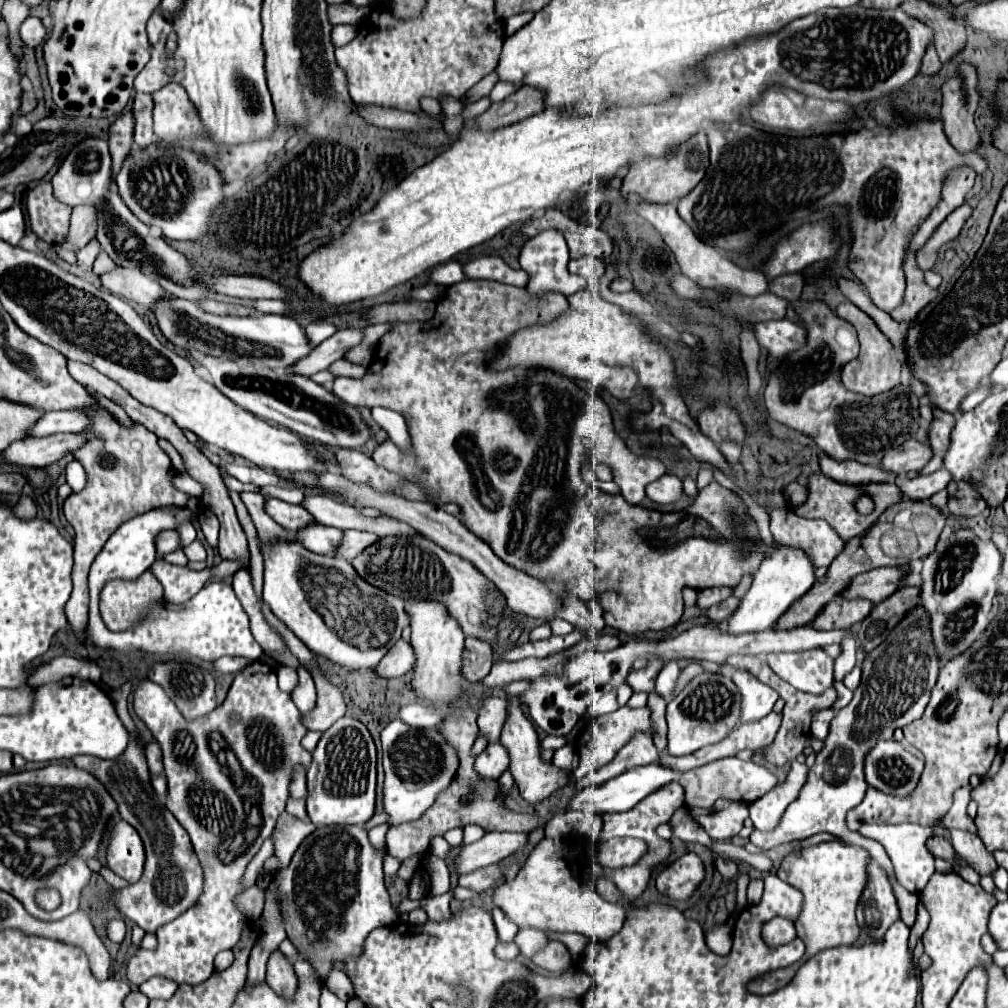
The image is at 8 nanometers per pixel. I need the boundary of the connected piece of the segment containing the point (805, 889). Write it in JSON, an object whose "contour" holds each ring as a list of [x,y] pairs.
{"contour":[[[838,841],[818,843],[818,845],[798,851],[798,855],[790,853],[782,859],[778,877],[804,893],[804,909],[796,921],[796,931],[798,931],[798,937],[806,945],[806,953],[792,967],[768,971],[768,973],[752,979],[746,985],[746,989],[750,993],[768,995],[772,991],[778,991],[780,987],[788,985],[790,979],[794,977],[794,973],[798,971],[798,967],[804,965],[818,951],[838,947],[838,945],[852,945],[856,941],[858,923],[854,917],[854,909],[862,895],[864,883],[868,879],[868,873],[866,873],[868,861],[870,861],[868,851],[864,851],[862,847],[854,847],[854,845],[846,845],[846,843],[838,843]]]}

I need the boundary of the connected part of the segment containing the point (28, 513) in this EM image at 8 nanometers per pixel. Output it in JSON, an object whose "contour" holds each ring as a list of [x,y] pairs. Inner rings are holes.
{"contour":[[[21,496],[20,500],[12,506],[12,510],[17,517],[22,519],[32,519],[37,514],[35,502],[26,496]]]}

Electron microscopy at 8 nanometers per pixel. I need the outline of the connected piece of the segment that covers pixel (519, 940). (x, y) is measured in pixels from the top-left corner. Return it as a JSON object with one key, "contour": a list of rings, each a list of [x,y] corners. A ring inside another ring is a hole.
{"contour":[[[520,929],[520,933],[516,935],[516,945],[520,949],[520,957],[524,959],[532,959],[550,939],[536,929]]]}

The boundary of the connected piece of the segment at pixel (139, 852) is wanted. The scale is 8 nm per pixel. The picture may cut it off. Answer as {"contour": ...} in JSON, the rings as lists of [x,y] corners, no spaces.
{"contour":[[[116,821],[110,829],[110,839],[106,847],[106,863],[114,867],[114,873],[136,883],[144,869],[144,845],[140,835],[124,821]]]}

